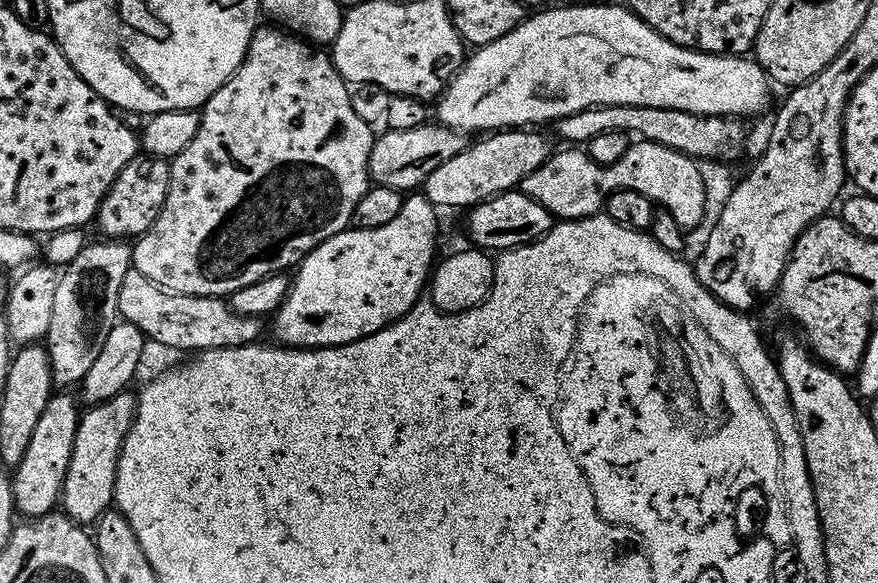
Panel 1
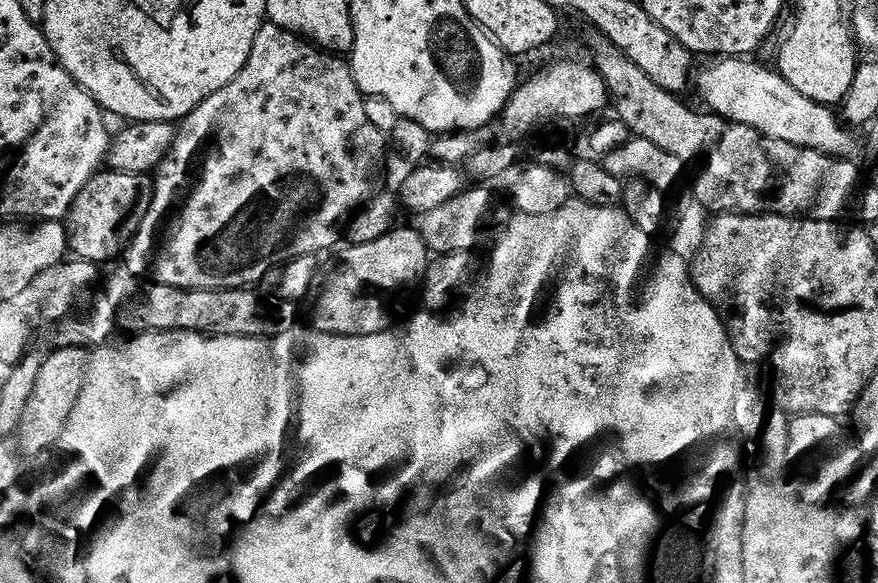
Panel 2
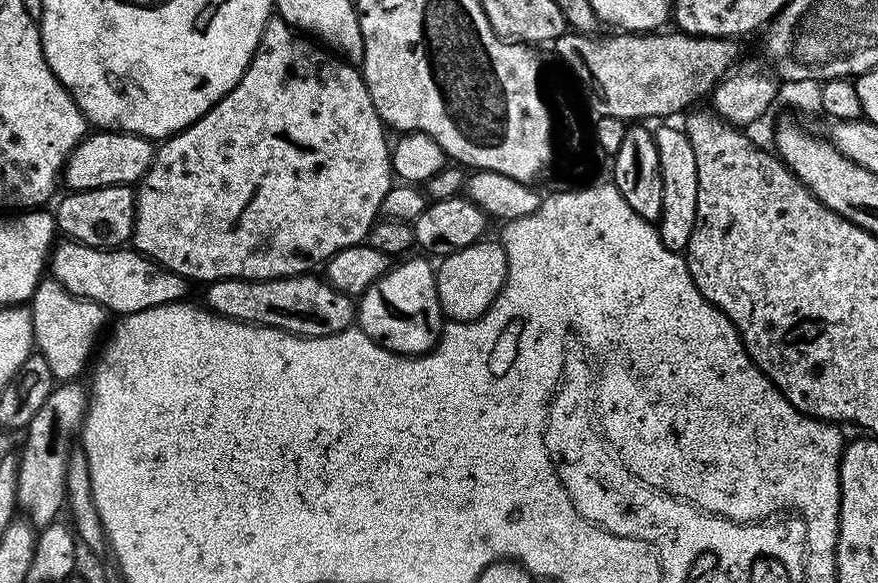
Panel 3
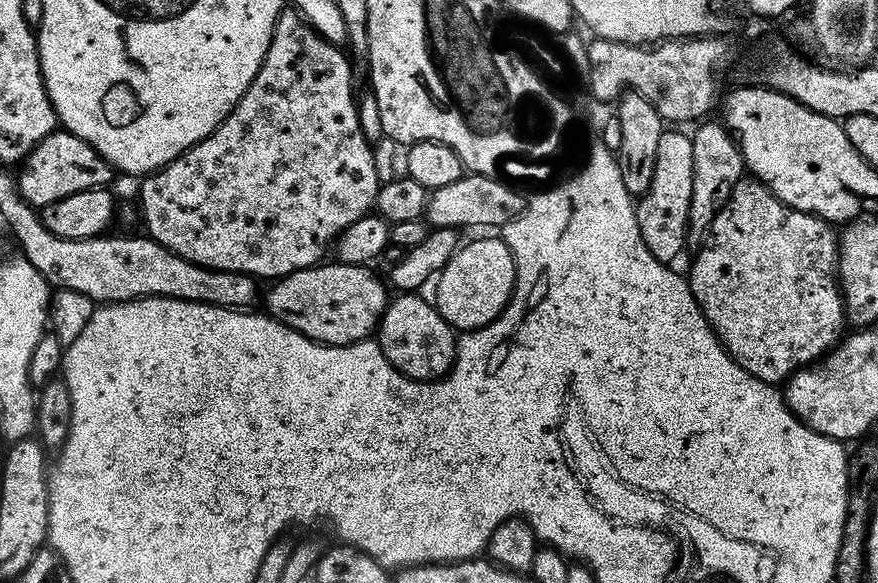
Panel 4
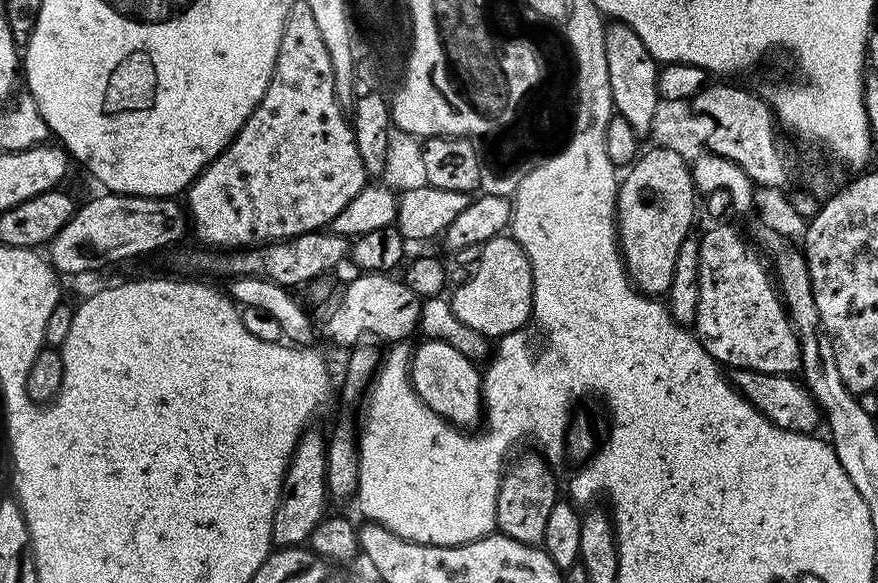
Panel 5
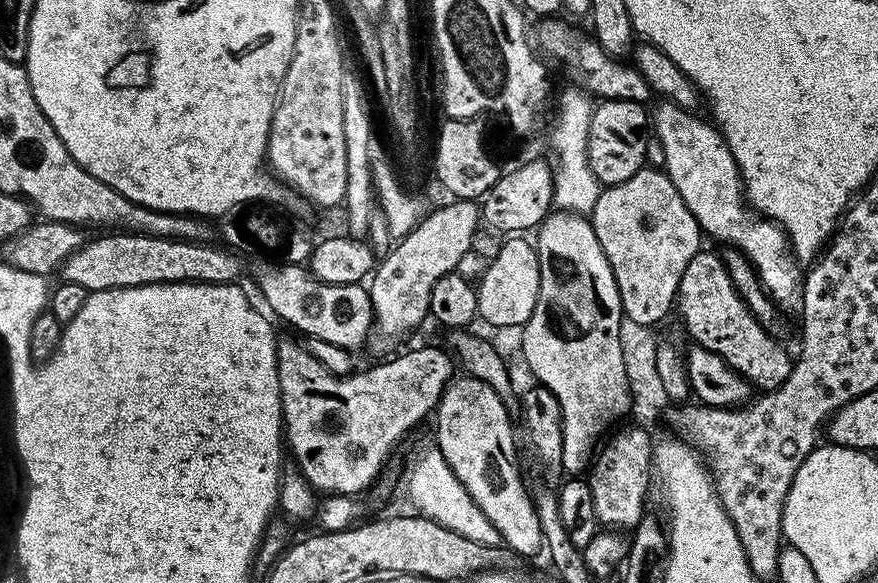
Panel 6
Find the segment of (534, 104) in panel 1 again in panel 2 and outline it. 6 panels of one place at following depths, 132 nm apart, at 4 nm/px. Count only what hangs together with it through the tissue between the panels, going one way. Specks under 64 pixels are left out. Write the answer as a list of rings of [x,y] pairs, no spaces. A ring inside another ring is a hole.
[[[720,58],[709,68],[702,69],[700,77],[698,72],[694,88],[696,84],[701,98],[708,103],[705,105],[726,120],[750,126],[763,136],[782,138],[782,142],[816,148],[830,156],[851,157],[856,140],[847,132],[849,129],[842,123],[841,117],[837,113],[836,117],[829,105],[814,102],[806,98],[806,94],[798,94],[786,78],[768,68],[755,64],[752,58]]]

